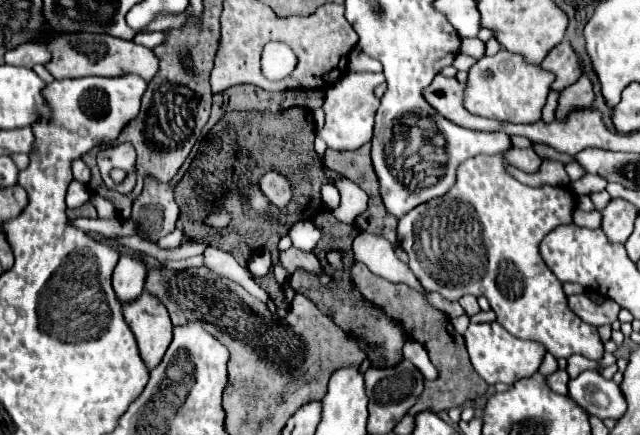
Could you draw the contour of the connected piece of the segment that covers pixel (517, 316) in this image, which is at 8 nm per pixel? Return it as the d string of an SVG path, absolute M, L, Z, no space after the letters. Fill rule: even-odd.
M480 154L466 160L462 166L458 166L456 182L448 194L416 206L398 222L398 242L410 258L410 270L426 290L440 292L448 300L458 300L464 294L484 294L498 316L498 324L502 324L520 340L542 342L546 352L550 352L554 358L582 354L590 360L600 360L604 354L604 344L600 342L596 326L586 324L568 308L560 280L548 268L544 268L544 260L538 254L538 244L550 230L572 222L574 194L560 186L524 186L508 176L504 168L506 164L502 154Z

